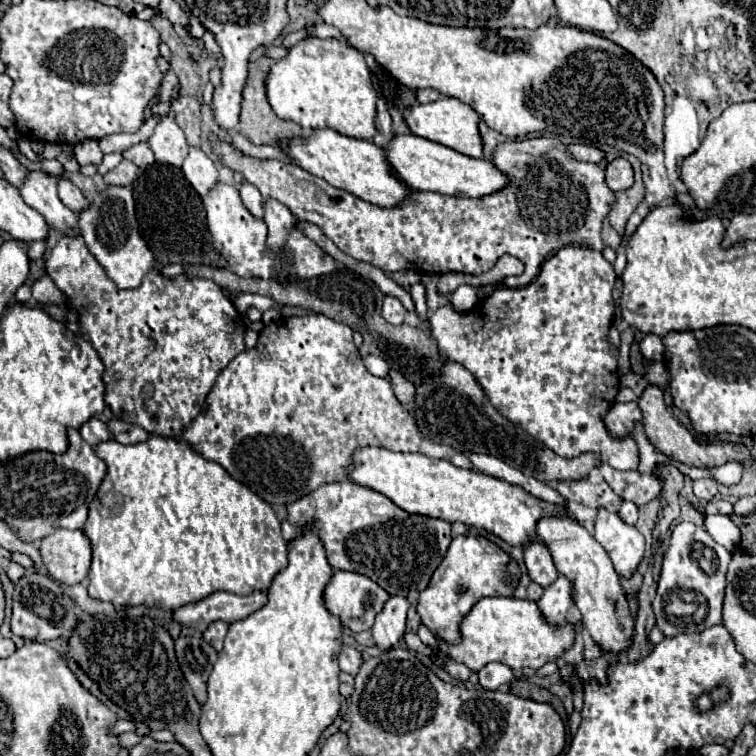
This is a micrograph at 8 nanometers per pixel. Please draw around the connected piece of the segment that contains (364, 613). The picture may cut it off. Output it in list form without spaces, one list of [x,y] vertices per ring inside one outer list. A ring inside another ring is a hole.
[[[334,571],[330,583],[324,589],[324,607],[336,615],[340,619],[340,623],[350,629],[352,633],[360,633],[360,631],[368,631],[374,625],[376,615],[382,611],[384,603],[390,599],[390,595],[378,585],[372,583],[368,577],[364,575],[356,575],[350,571]]]

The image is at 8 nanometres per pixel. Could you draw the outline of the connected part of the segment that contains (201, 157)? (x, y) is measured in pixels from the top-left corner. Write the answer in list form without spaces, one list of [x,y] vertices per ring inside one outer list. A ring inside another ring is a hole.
[[[188,147],[188,157],[184,159],[182,173],[186,181],[200,193],[206,195],[212,189],[212,183],[218,181],[218,171],[212,159],[198,147]]]

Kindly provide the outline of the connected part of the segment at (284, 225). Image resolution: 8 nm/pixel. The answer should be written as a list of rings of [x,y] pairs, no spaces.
[[[266,199],[266,203],[264,203],[264,221],[266,221],[268,231],[270,231],[268,245],[272,249],[284,247],[284,239],[286,239],[288,231],[292,229],[294,221],[296,221],[294,215],[290,213],[290,209],[276,199]]]

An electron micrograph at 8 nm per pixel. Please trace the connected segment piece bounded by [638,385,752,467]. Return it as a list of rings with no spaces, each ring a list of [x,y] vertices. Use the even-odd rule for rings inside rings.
[[[648,385],[644,389],[644,393],[640,395],[640,401],[638,401],[640,409],[642,409],[642,425],[644,425],[644,431],[646,431],[646,437],[648,441],[658,449],[662,451],[664,455],[680,461],[680,463],[686,463],[686,465],[694,465],[694,467],[714,467],[714,465],[722,465],[726,461],[742,461],[742,465],[750,465],[752,459],[750,459],[750,453],[744,445],[738,445],[738,443],[726,443],[726,441],[702,441],[698,439],[690,429],[682,427],[666,409],[664,405],[664,399],[662,399],[662,391],[656,387],[656,385]]]

